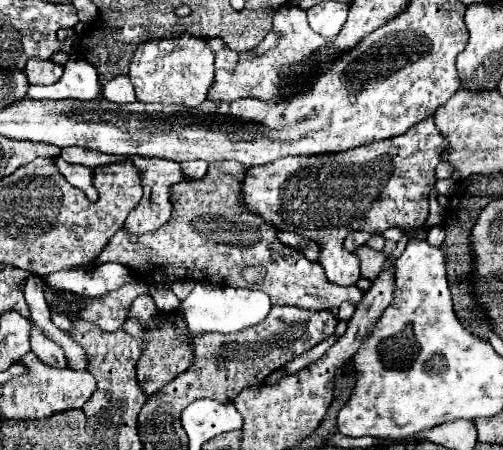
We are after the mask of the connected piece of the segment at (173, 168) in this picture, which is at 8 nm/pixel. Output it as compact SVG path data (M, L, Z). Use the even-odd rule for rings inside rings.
M129 156L129 160L135 162L135 166L141 168L143 172L143 198L137 204L137 208L129 214L125 228L131 232L131 240L135 240L135 236L141 236L145 232L153 232L157 228L161 228L169 216L171 216L171 202L169 202L169 188L171 184L177 184L179 180L183 180L183 170L181 164L175 160L163 160L163 158L141 158L141 156Z

